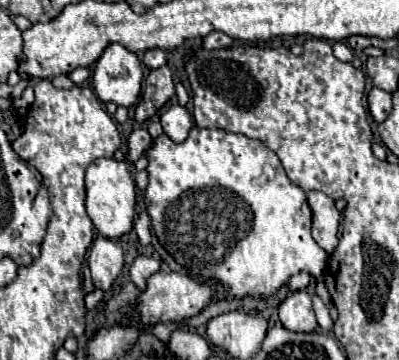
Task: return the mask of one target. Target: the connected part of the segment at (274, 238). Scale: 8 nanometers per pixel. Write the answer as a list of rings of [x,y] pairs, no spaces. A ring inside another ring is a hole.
[[[194,126],[190,130],[190,136],[182,144],[174,144],[166,134],[158,136],[156,140],[152,140],[150,148],[144,152],[144,158],[148,160],[146,172],[148,172],[150,182],[148,182],[148,188],[146,188],[146,206],[148,206],[148,214],[152,218],[152,228],[158,236],[160,244],[170,252],[170,256],[178,264],[186,266],[192,274],[198,274],[198,276],[204,276],[204,278],[216,278],[224,286],[230,286],[234,296],[244,298],[244,296],[272,296],[272,294],[276,294],[278,288],[282,284],[286,284],[290,280],[290,276],[298,274],[300,270],[304,270],[312,276],[320,276],[324,272],[328,256],[326,256],[326,252],[322,252],[320,246],[316,246],[316,242],[310,234],[310,230],[312,230],[312,210],[308,206],[306,192],[300,186],[296,186],[294,182],[290,182],[290,178],[286,176],[278,156],[270,148],[266,148],[260,140],[252,140],[252,138],[232,134],[232,132],[226,132],[226,130],[208,130],[208,128]]]

